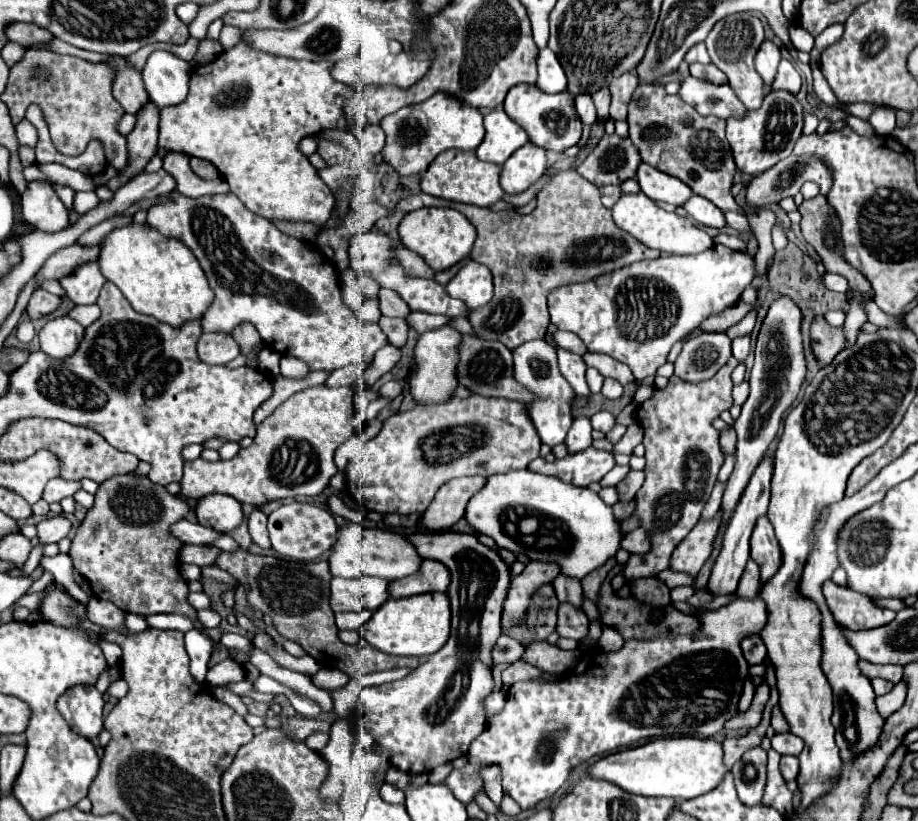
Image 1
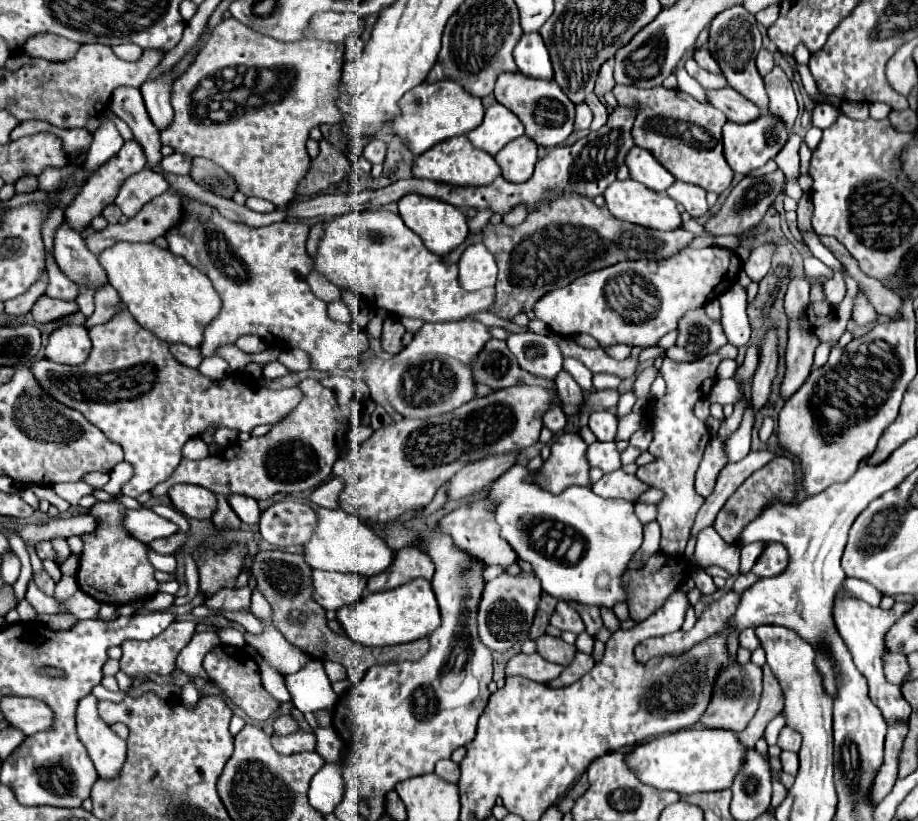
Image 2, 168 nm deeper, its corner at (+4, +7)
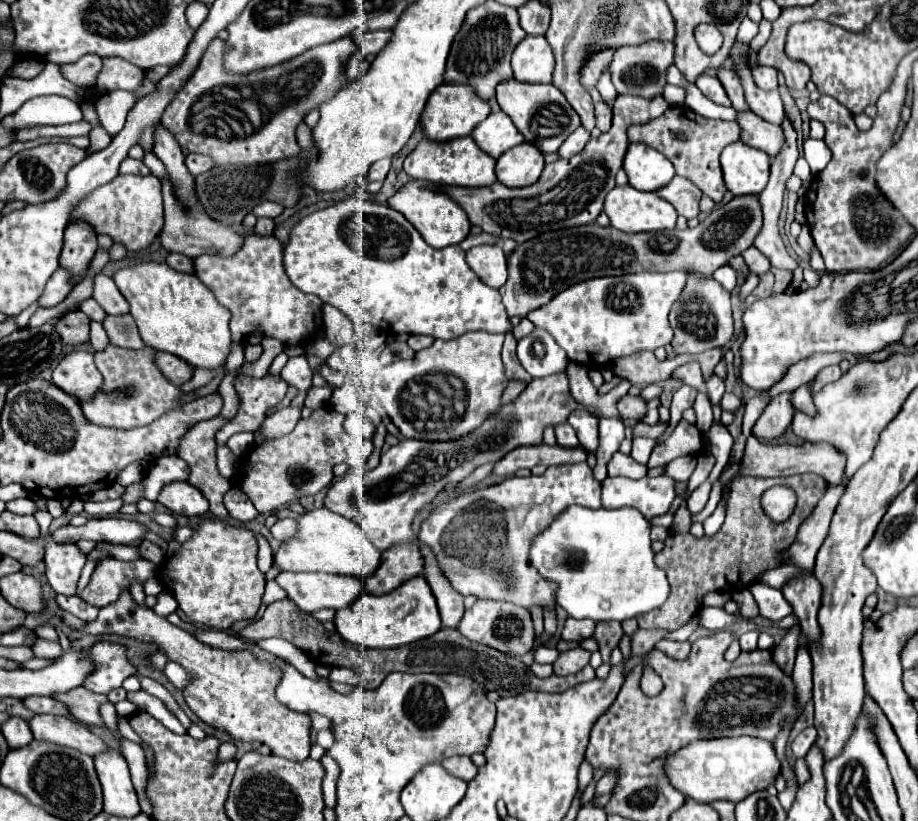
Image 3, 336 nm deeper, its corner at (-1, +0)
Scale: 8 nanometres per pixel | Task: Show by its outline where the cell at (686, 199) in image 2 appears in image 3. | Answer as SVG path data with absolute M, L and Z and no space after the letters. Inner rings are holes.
M674 175L670 183L666 183L666 187L660 187L656 193L672 203L678 215L684 215L686 219L698 217L698 201L702 197L702 191L692 181Z

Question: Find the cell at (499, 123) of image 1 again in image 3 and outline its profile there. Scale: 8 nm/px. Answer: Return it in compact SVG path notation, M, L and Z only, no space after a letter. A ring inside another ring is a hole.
M502 111L490 113L480 125L476 125L472 131L472 139L478 143L482 151L492 155L494 159L498 159L510 147L524 143L522 133L514 127L512 119Z

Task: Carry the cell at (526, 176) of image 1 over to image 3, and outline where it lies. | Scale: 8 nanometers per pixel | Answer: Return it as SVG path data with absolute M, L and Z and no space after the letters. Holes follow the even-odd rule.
M532 143L516 145L496 159L496 179L506 187L528 187L540 179L544 155Z

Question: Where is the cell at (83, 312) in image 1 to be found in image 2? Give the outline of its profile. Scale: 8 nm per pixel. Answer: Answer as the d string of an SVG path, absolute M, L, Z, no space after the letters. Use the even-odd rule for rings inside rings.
M105 284L103 288L99 288L95 294L95 312L87 318L85 326L91 328L95 324L107 322L115 314L117 304L119 304L119 294L115 292L115 288L111 284Z

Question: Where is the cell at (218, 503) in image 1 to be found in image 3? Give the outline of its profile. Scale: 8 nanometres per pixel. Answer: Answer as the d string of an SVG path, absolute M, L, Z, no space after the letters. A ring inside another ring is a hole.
M188 481L170 483L170 487L164 487L162 495L158 495L158 503L168 507L176 515L188 515L188 517L200 517L208 511L204 495Z

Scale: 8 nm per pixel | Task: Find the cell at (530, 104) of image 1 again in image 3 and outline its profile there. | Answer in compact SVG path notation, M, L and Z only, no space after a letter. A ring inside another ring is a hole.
M504 79L496 87L496 99L500 109L512 119L516 129L524 135L528 143L534 143L544 155L556 153L564 139L580 127L576 111L566 103L566 97L554 85L522 83L518 79Z

